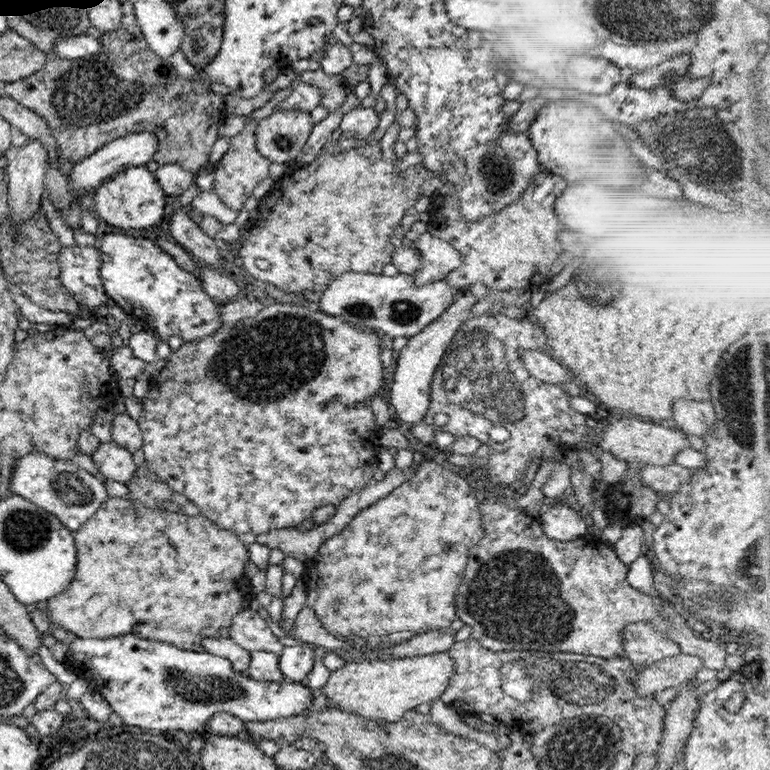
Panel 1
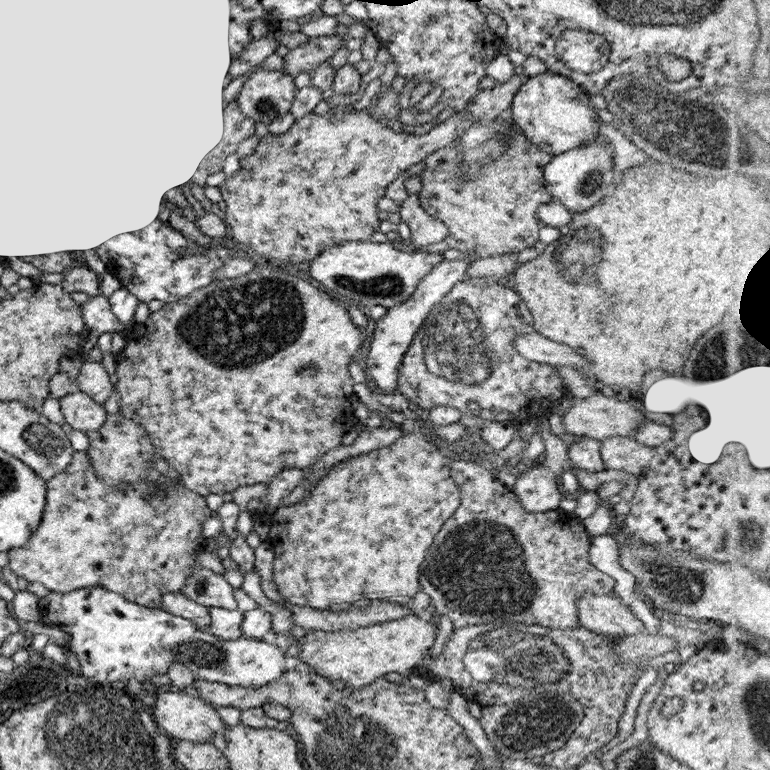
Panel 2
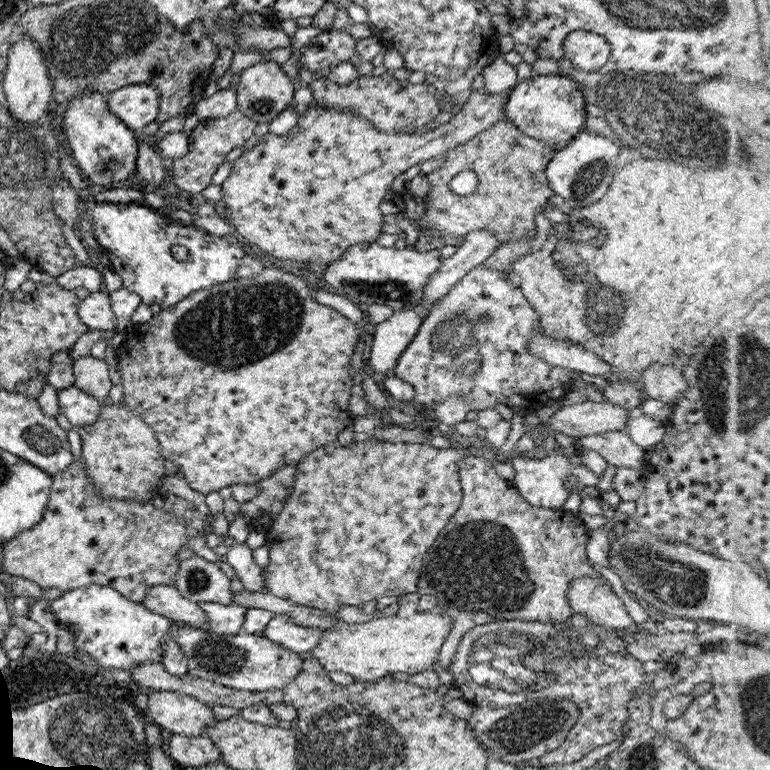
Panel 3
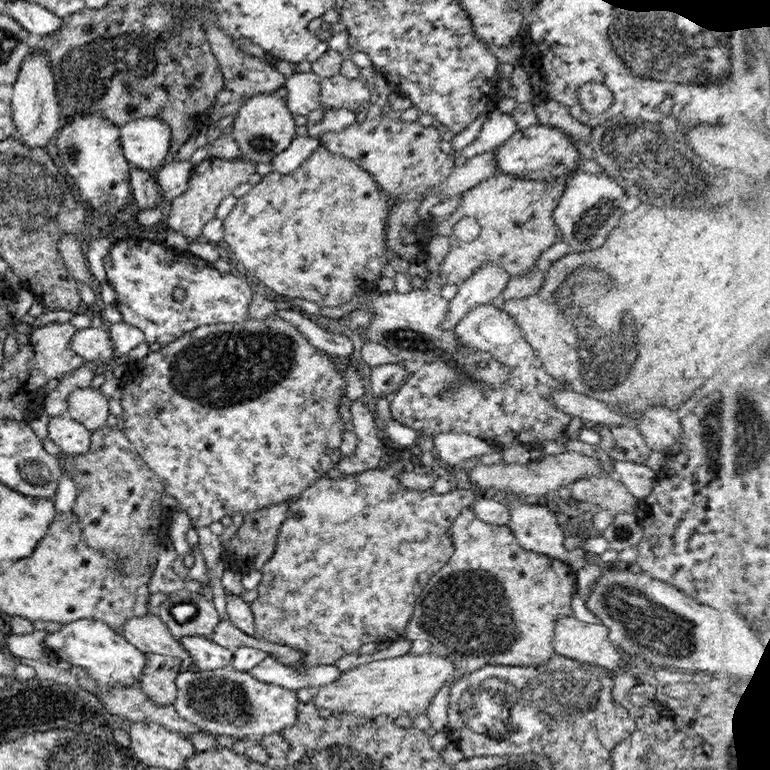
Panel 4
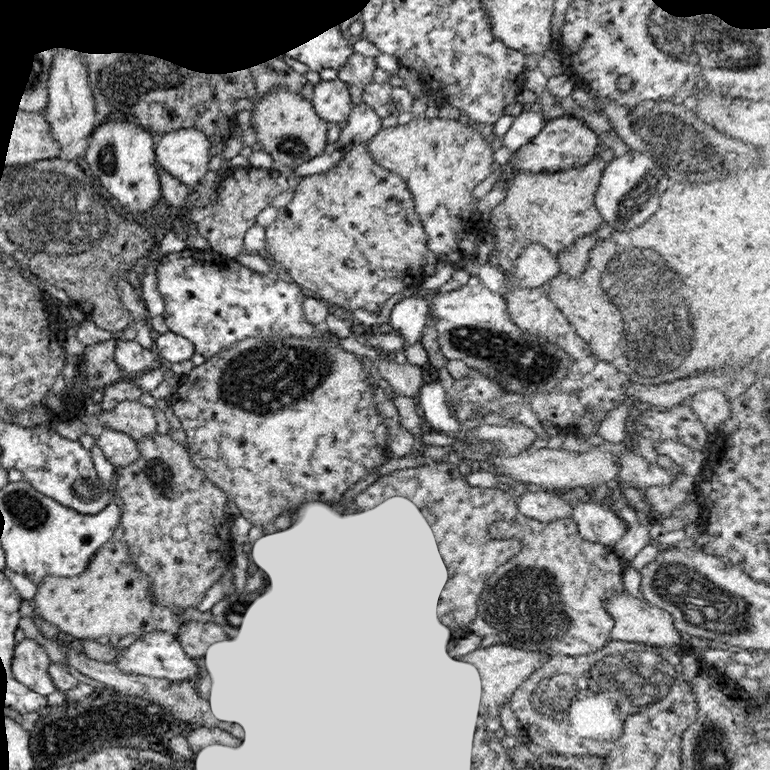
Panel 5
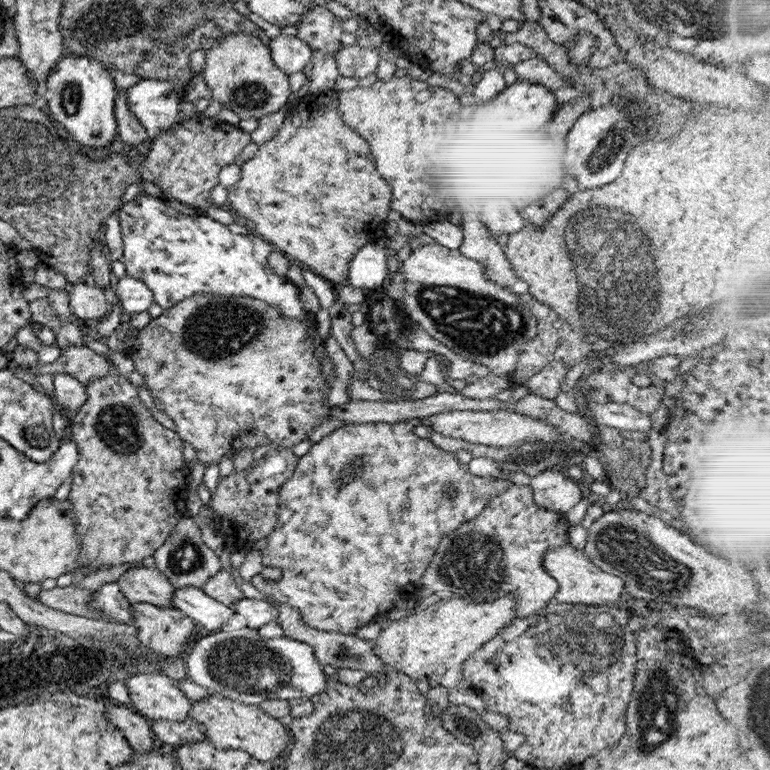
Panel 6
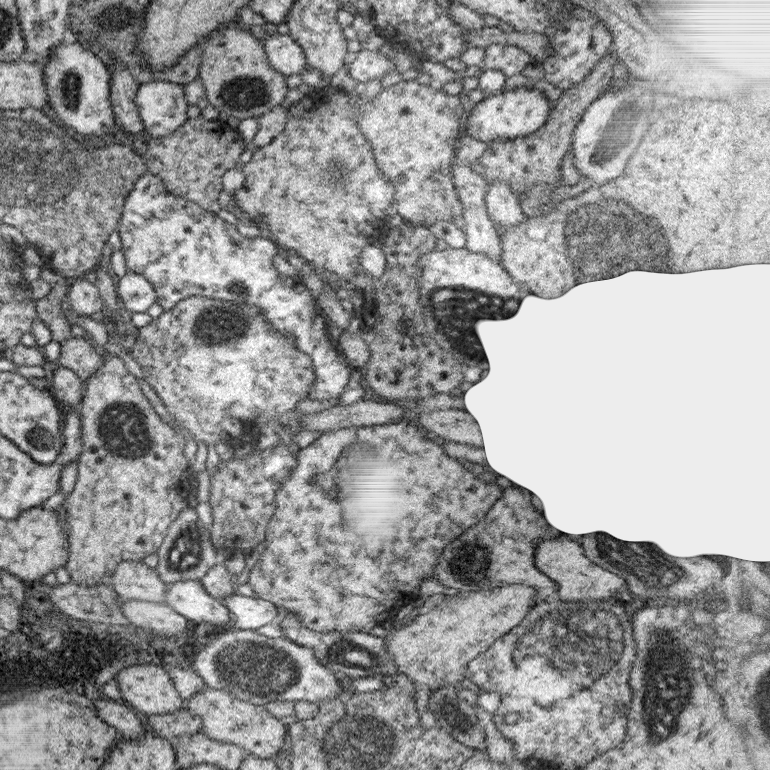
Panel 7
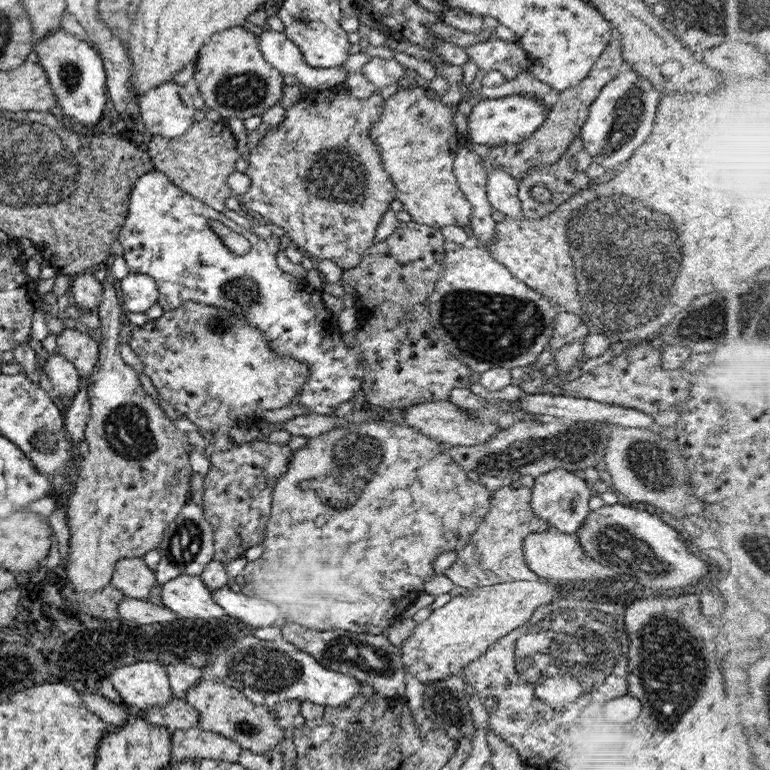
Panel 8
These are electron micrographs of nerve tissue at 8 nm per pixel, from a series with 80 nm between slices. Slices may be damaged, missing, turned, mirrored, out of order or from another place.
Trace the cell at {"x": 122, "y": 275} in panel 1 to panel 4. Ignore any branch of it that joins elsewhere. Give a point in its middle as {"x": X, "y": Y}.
{"x": 145, "y": 273}

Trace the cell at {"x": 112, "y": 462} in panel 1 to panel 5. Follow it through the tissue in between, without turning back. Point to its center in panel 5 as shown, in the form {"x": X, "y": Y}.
{"x": 120, "y": 450}

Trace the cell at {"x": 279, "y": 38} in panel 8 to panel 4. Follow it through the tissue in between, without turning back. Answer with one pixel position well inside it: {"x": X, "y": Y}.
{"x": 302, "y": 89}

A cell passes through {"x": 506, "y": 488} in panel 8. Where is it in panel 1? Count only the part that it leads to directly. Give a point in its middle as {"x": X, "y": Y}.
{"x": 521, "y": 591}

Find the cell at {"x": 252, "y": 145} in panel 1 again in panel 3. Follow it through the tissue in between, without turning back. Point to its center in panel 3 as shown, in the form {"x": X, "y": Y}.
{"x": 208, "y": 145}

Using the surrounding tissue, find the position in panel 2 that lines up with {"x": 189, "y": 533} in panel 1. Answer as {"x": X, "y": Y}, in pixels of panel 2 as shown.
{"x": 158, "y": 491}

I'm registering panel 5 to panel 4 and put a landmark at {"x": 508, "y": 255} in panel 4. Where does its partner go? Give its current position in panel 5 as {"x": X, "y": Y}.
{"x": 548, "y": 246}

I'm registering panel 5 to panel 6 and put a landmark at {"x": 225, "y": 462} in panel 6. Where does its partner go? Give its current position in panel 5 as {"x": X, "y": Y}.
{"x": 273, "y": 509}

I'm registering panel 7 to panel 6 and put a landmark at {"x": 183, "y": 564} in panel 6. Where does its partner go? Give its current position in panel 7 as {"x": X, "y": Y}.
{"x": 183, "y": 564}

